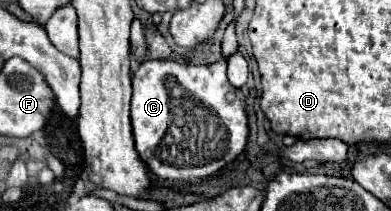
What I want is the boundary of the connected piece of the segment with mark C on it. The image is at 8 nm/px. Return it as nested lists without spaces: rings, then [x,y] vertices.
[[[147,60],[133,74],[131,124],[137,154],[149,172],[165,182],[207,178],[247,148],[249,122],[245,96],[227,80],[227,60],[193,66],[173,60]]]

